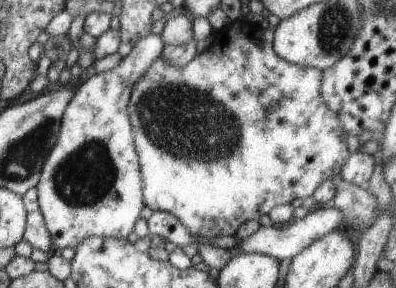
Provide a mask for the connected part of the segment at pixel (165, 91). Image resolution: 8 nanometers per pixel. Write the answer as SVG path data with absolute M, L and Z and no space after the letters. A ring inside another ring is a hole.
M238 19L229 22L222 30L214 32L213 45L196 55L186 66L174 66L166 58L158 57L156 62L148 68L146 74L132 88L132 96L128 102L128 116L133 126L136 154L140 162L140 170L143 186L143 198L146 206L153 211L166 211L172 213L186 230L195 237L216 238L218 236L234 236L236 231L248 220L260 220L264 214L271 214L277 206L288 204L296 198L308 198L313 196L316 187L324 180L340 175L346 158L350 156L347 133L342 130L340 120L330 108L322 102L320 85L323 71L314 67L293 65L277 56L273 49L275 30L272 27L260 28L254 23ZM276 86L283 95L278 108L265 108L259 101L259 96L266 88Z

